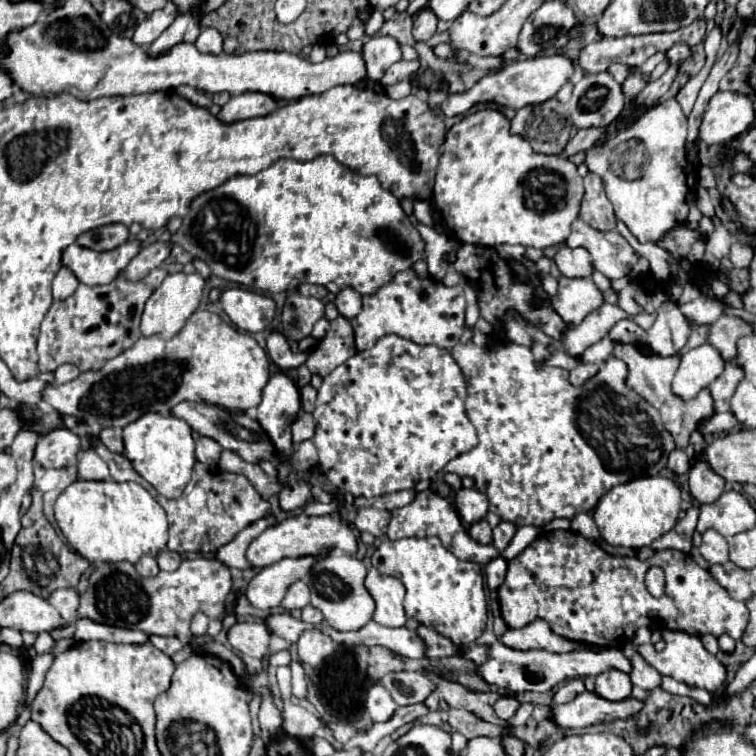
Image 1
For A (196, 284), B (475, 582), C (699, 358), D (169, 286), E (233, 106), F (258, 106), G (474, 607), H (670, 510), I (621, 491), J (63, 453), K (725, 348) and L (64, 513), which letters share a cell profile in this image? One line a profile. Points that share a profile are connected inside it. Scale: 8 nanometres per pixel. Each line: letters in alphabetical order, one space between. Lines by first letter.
A D
B G
C
E F
H I
J
K
L

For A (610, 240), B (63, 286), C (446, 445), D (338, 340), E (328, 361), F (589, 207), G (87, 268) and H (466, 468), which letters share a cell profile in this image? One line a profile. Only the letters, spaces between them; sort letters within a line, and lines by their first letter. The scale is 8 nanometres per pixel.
A
B
C
D E
F
G
H

